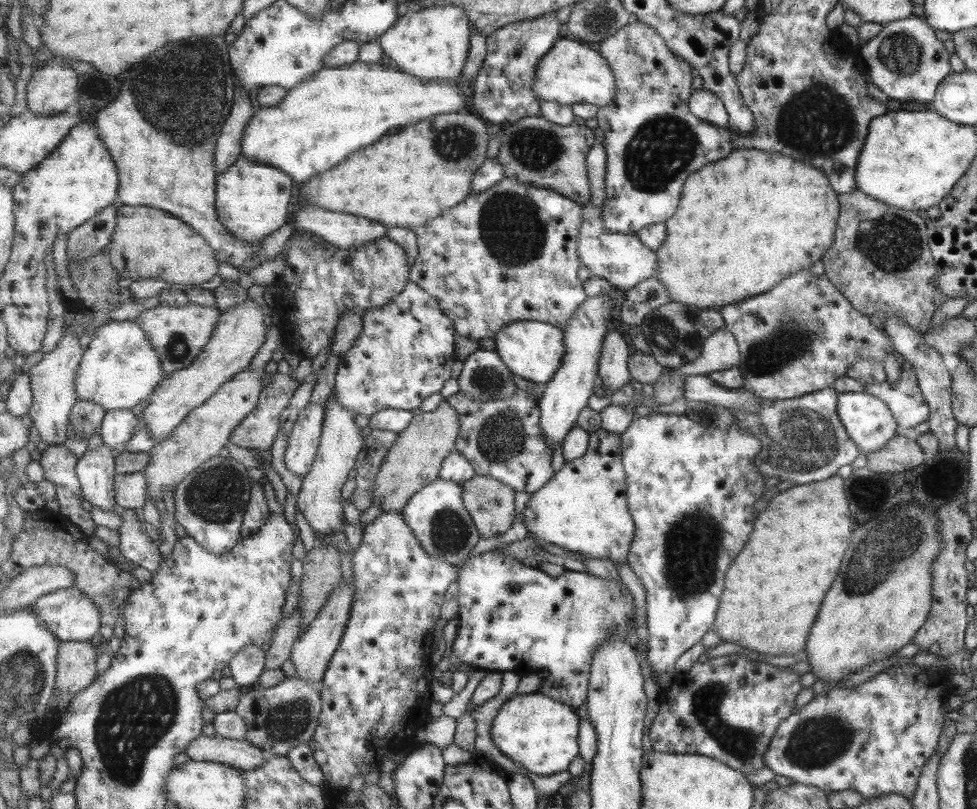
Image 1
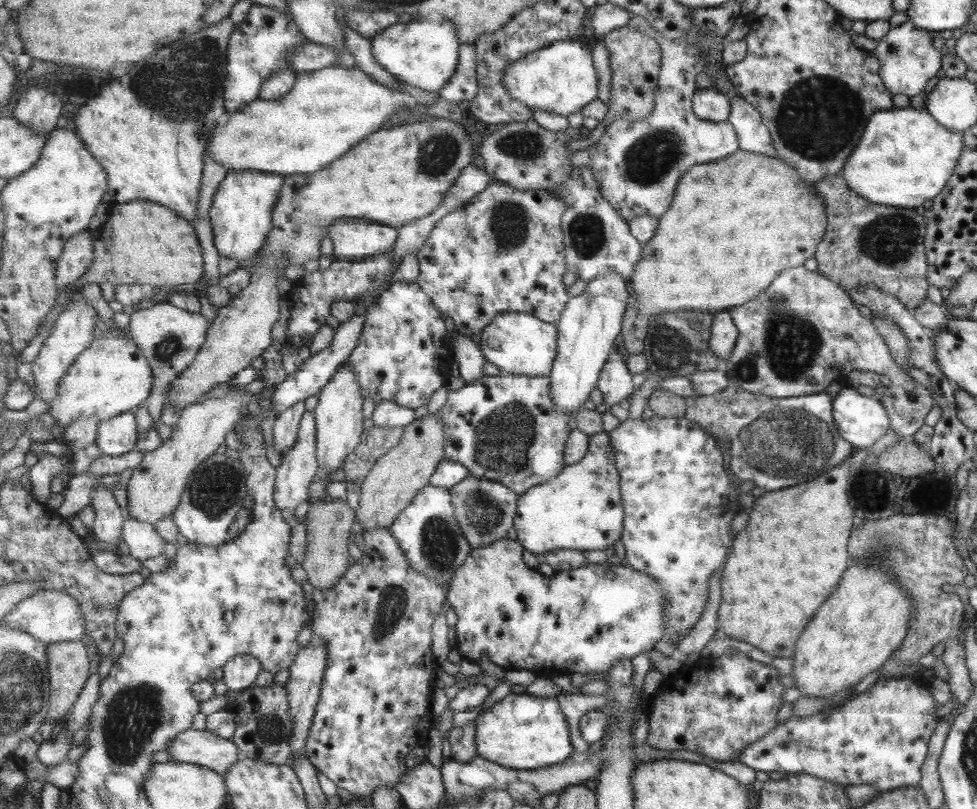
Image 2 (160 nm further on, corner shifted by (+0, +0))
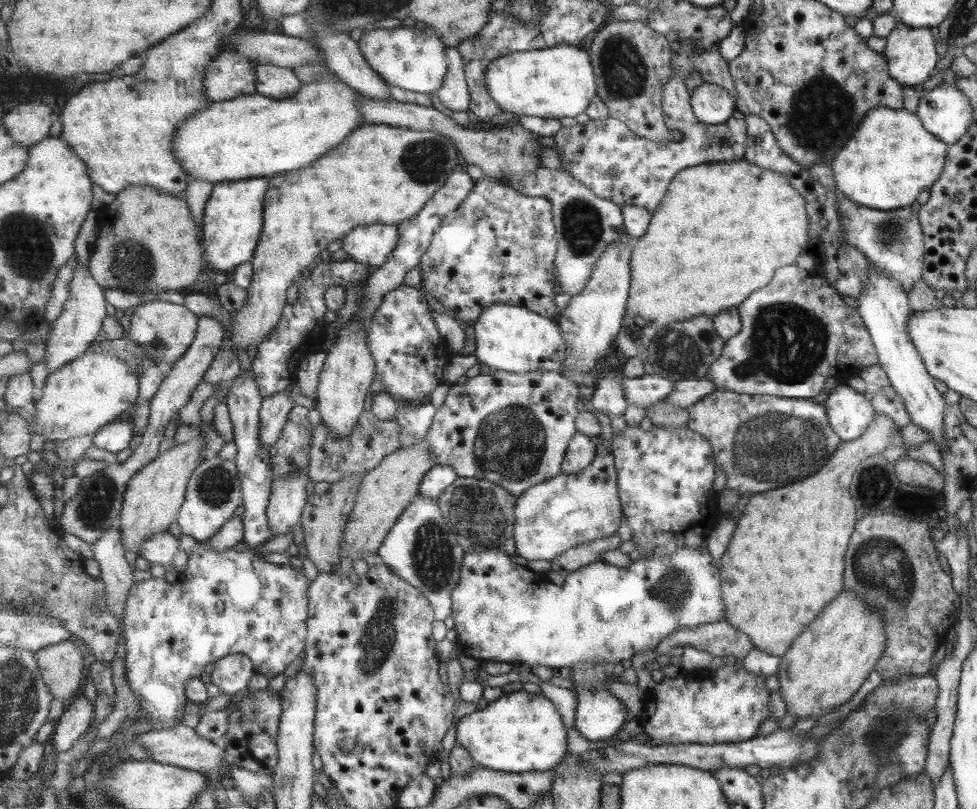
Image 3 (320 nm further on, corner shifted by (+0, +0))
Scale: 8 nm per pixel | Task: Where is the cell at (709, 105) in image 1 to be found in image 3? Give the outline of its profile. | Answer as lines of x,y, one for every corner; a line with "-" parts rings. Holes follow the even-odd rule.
703,82
692,91
692,107
704,124
725,125
737,113
735,96
713,83

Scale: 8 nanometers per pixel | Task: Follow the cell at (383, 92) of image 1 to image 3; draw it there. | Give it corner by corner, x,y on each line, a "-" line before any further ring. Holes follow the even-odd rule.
334,73
334,76
330,78
324,78
321,82
314,82
314,84
303,84
302,90
300,90
297,97
291,97
288,99
276,99
267,98
265,95
255,93
250,95
241,95
234,99
229,99
227,102
214,102
211,106
205,107
203,112
199,114
193,114
191,118
187,118
183,124
179,124
177,128
177,134
175,134
175,140
173,140
173,151
176,161
179,165
189,173
190,178
201,179
203,181
211,182
213,185
224,181
245,181
253,178
267,178
271,179
275,177
277,172
291,172
291,170
301,170
303,166
309,168
311,162
319,160
325,152
329,152
331,148
335,148
337,144
341,144
345,138
349,138
349,134
353,134
353,130
357,130
359,122
363,115
361,115
361,101
358,98
361,96
361,92
358,92
354,88
351,88
346,82
343,82

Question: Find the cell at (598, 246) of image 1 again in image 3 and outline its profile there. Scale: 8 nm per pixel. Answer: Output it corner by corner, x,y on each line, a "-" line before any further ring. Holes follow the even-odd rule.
539,166
535,172
531,172
529,176
525,176
521,180
511,177
501,182
505,182
506,185
512,186
515,190
520,190
523,194
548,198
552,202
552,213
556,222
559,242
559,252
557,252
555,260
556,278
563,293
570,294
573,297
580,295
588,286
600,256
615,240
619,240
627,232
622,208
612,200
599,198
588,186
577,181
569,171
564,169
551,170
551,168

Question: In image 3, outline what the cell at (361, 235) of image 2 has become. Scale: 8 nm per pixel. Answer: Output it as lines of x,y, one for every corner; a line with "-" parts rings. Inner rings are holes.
363,225
342,240
342,249
349,257
372,268
383,266
400,242
397,225

